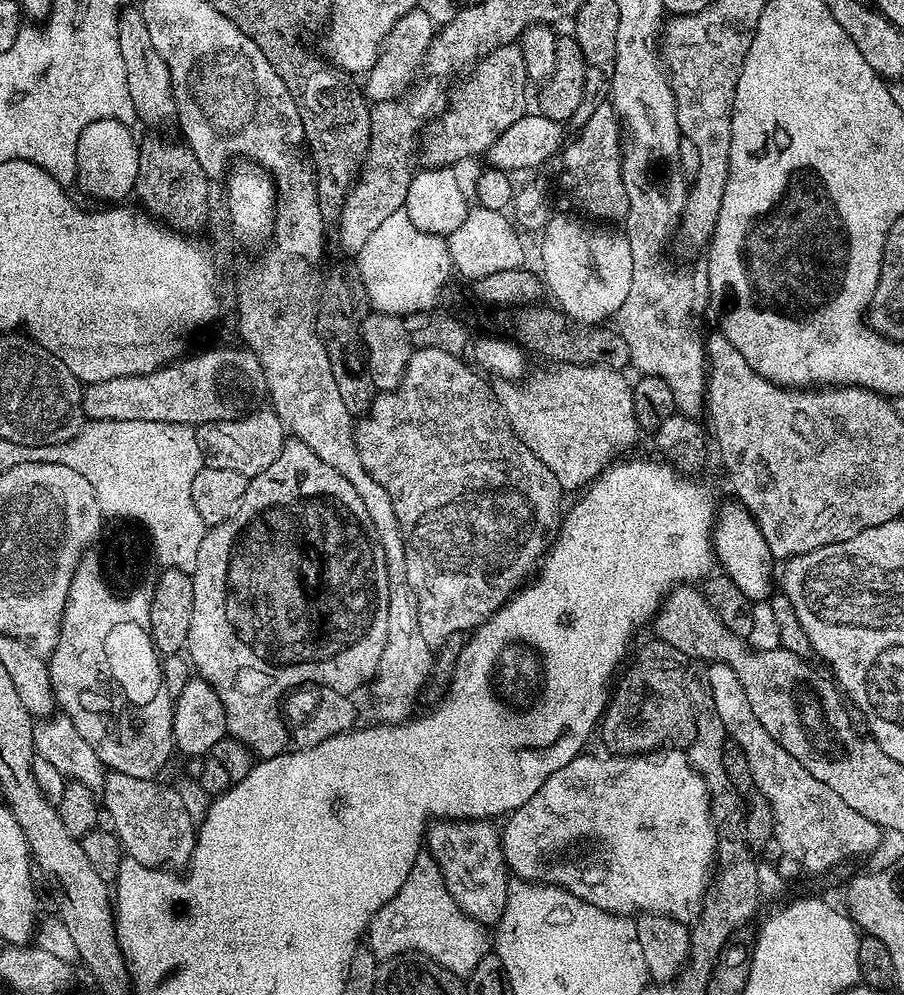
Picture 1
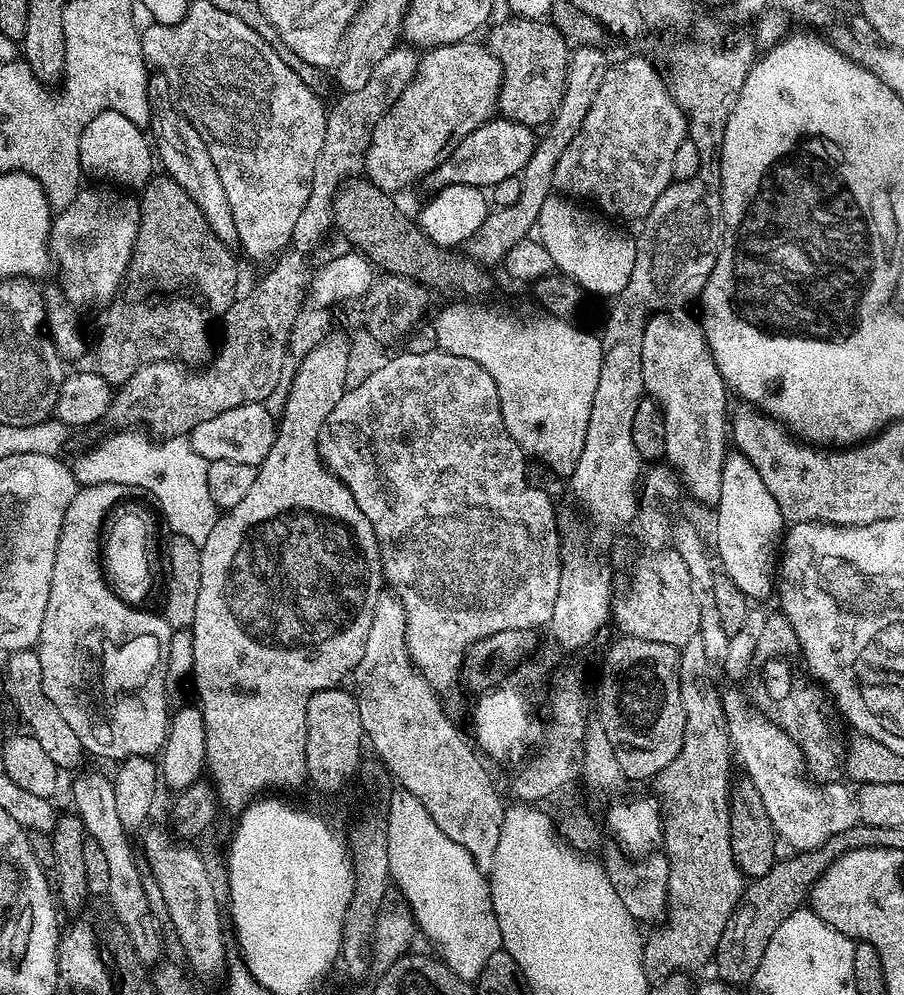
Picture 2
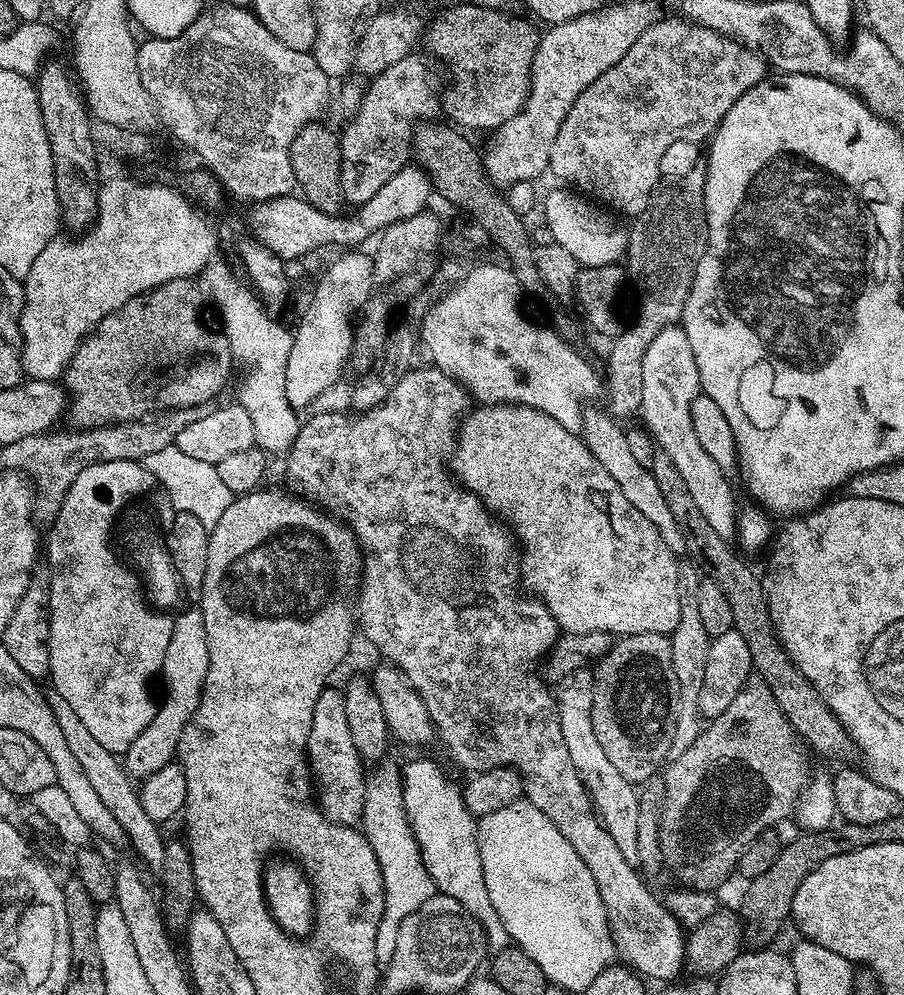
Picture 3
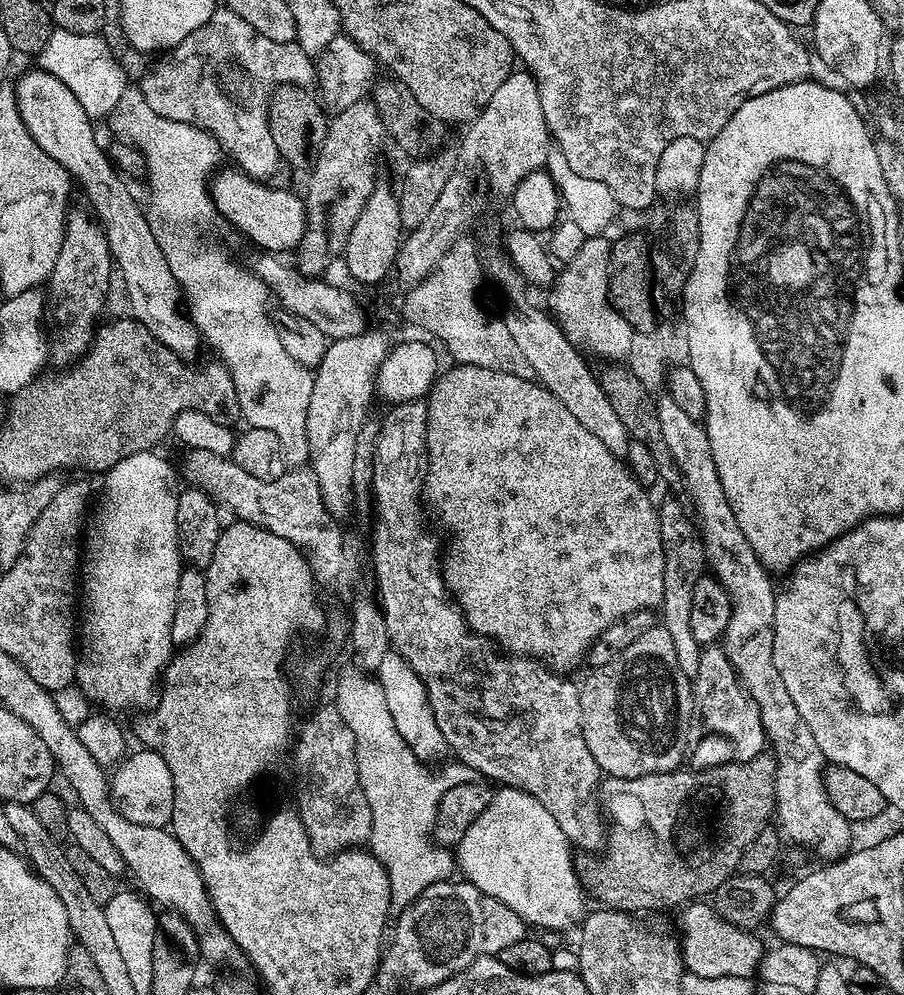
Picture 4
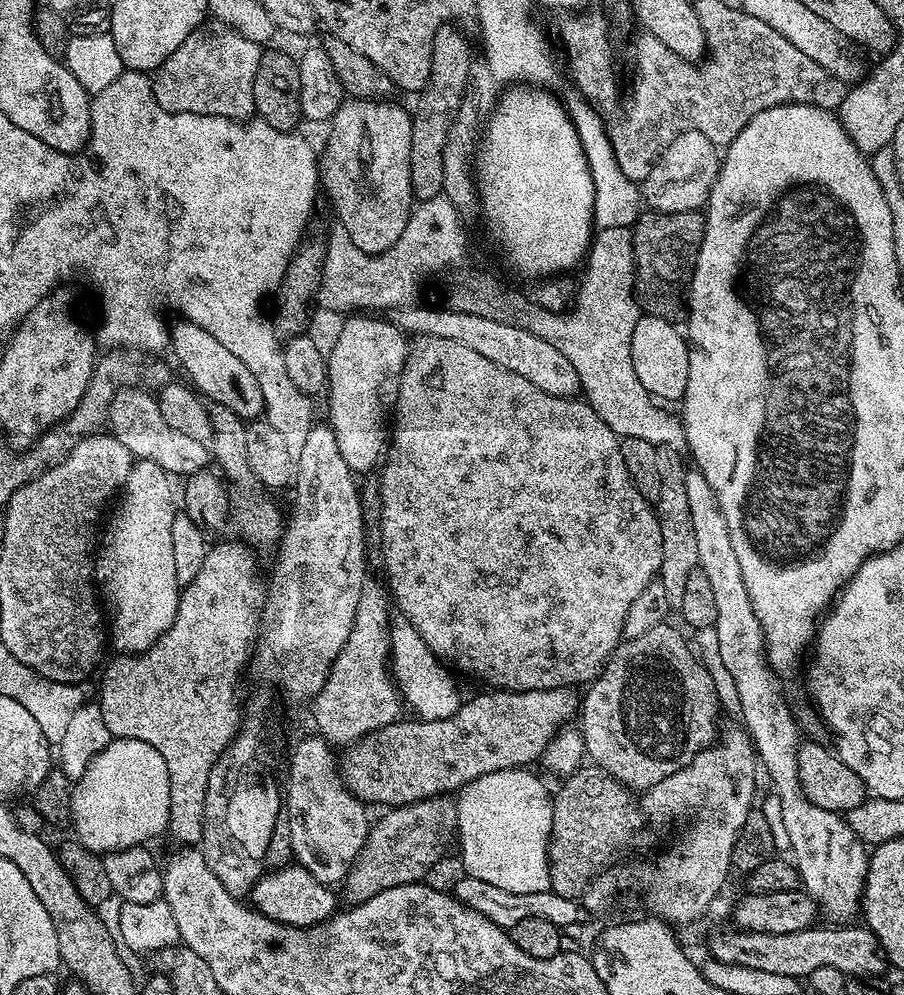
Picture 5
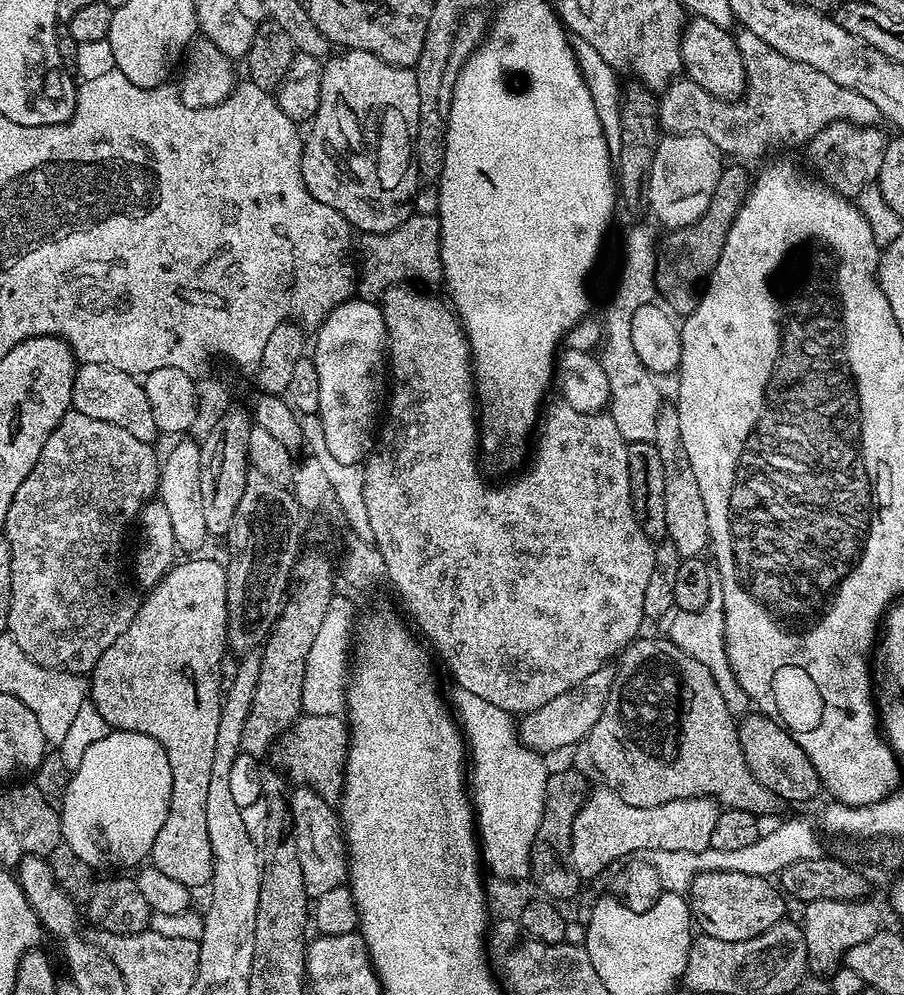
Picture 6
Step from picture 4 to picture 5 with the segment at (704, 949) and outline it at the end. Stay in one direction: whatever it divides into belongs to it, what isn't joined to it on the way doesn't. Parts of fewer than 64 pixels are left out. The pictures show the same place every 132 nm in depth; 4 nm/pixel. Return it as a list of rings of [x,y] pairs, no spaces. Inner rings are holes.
[[[729,926],[716,932],[708,940],[711,959],[727,964],[746,966],[750,970],[766,970],[770,974],[786,974],[808,978],[820,966],[834,966],[848,978],[880,976],[886,960],[878,938],[866,926],[813,926],[790,934],[762,934],[745,932]]]

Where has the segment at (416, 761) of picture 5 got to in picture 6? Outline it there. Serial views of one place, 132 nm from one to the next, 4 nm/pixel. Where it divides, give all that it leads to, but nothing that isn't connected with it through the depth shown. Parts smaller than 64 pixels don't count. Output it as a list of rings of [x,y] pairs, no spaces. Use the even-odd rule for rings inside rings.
[[[615,667],[599,668],[590,674],[590,678],[582,678],[578,686],[566,690],[566,694],[558,694],[558,698],[546,702],[546,706],[538,706],[538,710],[523,713],[518,724],[520,739],[527,748],[533,748],[541,754],[560,752],[579,740],[580,743],[587,741],[590,730],[594,730],[594,722],[598,722],[598,718],[602,718],[602,710],[606,710],[606,702],[615,680]],[[304,714],[299,720],[295,720],[287,730],[281,734],[280,739],[274,745],[274,757],[276,756],[275,767],[293,785],[313,788],[322,798],[322,802],[333,806],[339,805],[340,796],[344,793],[344,767],[348,757],[348,742],[350,729],[343,715],[337,714]]]

